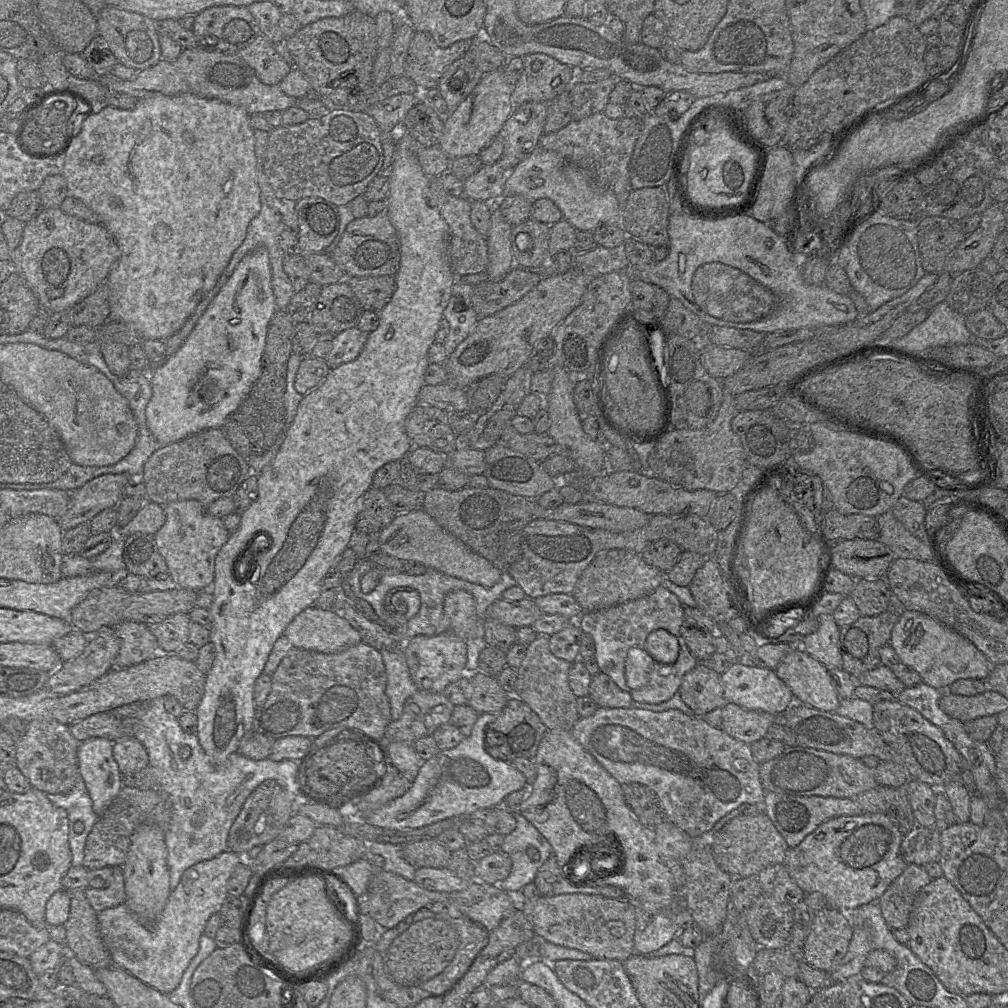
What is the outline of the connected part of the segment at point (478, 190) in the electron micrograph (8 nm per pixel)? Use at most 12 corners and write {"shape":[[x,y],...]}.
{"shape":[[498,162],[483,165],[464,181],[463,197],[495,203],[508,172]]}

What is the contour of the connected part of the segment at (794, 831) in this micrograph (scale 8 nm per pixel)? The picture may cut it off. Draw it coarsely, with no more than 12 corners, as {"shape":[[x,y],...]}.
{"shape":[[765,791],[764,813],[794,848],[827,820],[864,811],[851,798]]}

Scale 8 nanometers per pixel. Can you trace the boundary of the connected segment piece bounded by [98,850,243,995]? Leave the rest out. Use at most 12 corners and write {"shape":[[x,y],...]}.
{"shape":[[242,859],[186,869],[152,927],[99,912],[113,964],[174,991]]}

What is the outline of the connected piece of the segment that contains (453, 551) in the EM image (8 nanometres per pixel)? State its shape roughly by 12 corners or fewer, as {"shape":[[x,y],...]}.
{"shape":[[424,509],[397,514],[379,549],[484,587],[502,572]]}

